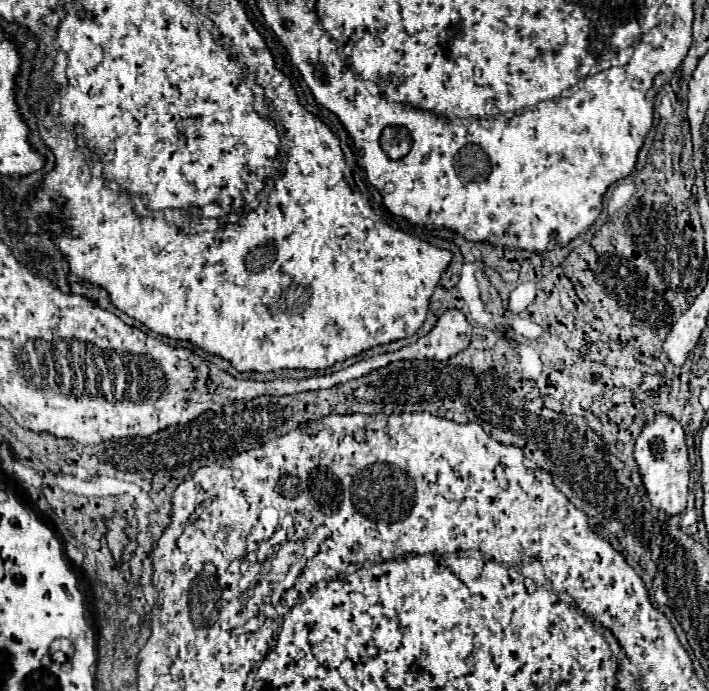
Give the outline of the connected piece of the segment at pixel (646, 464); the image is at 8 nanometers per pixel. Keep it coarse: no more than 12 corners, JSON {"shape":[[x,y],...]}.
{"shape":[[656,413],[634,459],[650,503],[686,507],[688,449],[682,425]]}

